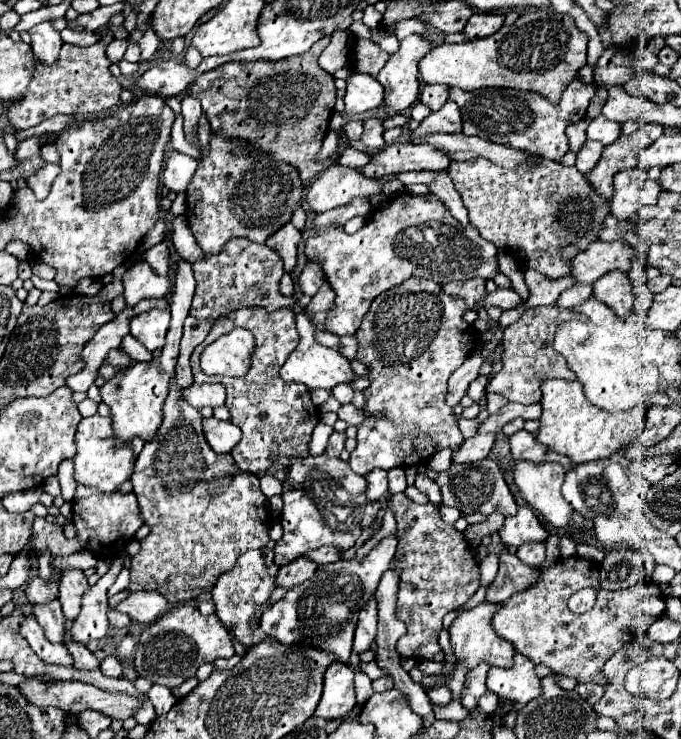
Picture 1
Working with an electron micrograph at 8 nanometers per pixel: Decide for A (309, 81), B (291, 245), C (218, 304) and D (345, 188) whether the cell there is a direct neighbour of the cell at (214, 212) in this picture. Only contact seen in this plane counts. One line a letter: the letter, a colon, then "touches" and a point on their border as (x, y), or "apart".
A: touches (242, 141)
B: touches (276, 229)
C: touches (232, 238)
D: touches (303, 194)

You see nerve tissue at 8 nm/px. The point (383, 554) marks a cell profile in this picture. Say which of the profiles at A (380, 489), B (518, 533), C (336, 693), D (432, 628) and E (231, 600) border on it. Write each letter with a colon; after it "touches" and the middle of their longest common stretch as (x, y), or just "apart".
A: apart
B: apart
C: touches (341, 661)
D: touches (397, 544)
E: touches (263, 630)

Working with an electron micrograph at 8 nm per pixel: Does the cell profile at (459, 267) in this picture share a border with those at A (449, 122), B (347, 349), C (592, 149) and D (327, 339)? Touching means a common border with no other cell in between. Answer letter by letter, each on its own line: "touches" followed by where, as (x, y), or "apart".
A: apart
B: touches (348, 334)
C: apart
D: touches (330, 331)

